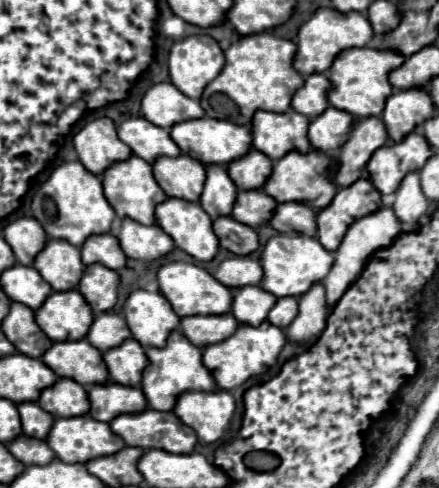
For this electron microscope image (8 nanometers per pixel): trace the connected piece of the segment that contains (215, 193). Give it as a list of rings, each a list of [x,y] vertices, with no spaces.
[[[216,164],[206,166],[206,184],[200,198],[200,206],[210,214],[212,220],[232,214],[236,194],[238,188],[228,176],[228,170],[224,166]]]

